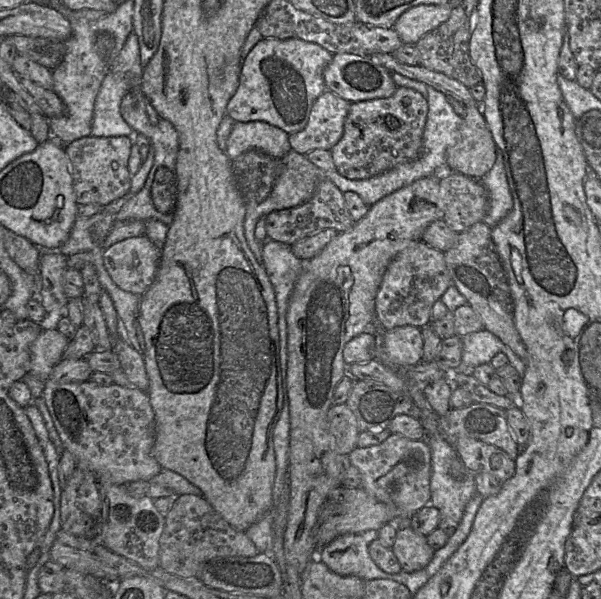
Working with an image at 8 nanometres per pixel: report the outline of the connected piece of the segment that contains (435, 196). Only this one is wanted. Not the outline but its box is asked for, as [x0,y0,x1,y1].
[283,176,443,575]

